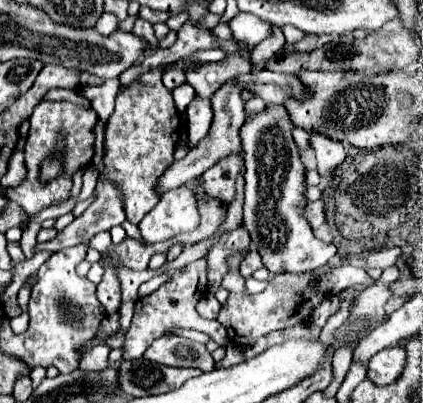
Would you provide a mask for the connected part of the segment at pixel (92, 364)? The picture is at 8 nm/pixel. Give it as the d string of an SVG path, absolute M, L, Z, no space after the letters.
M94 346L82 360L79 368L84 371L106 370L108 368L108 355L110 348L108 346Z

